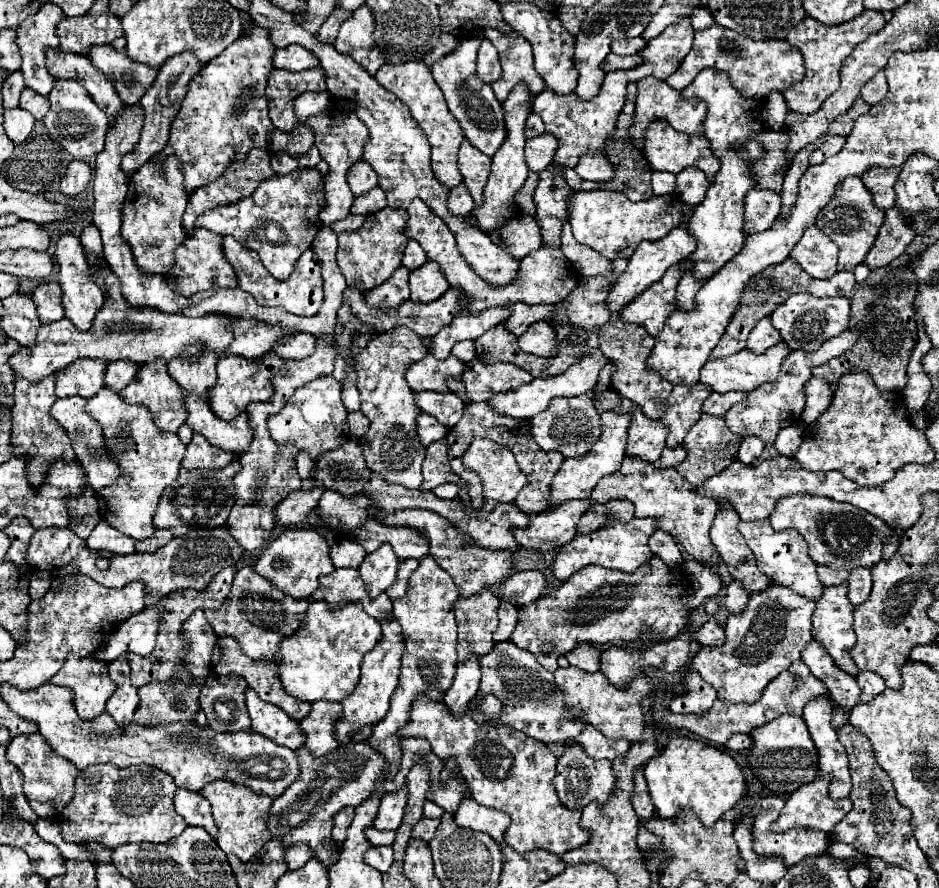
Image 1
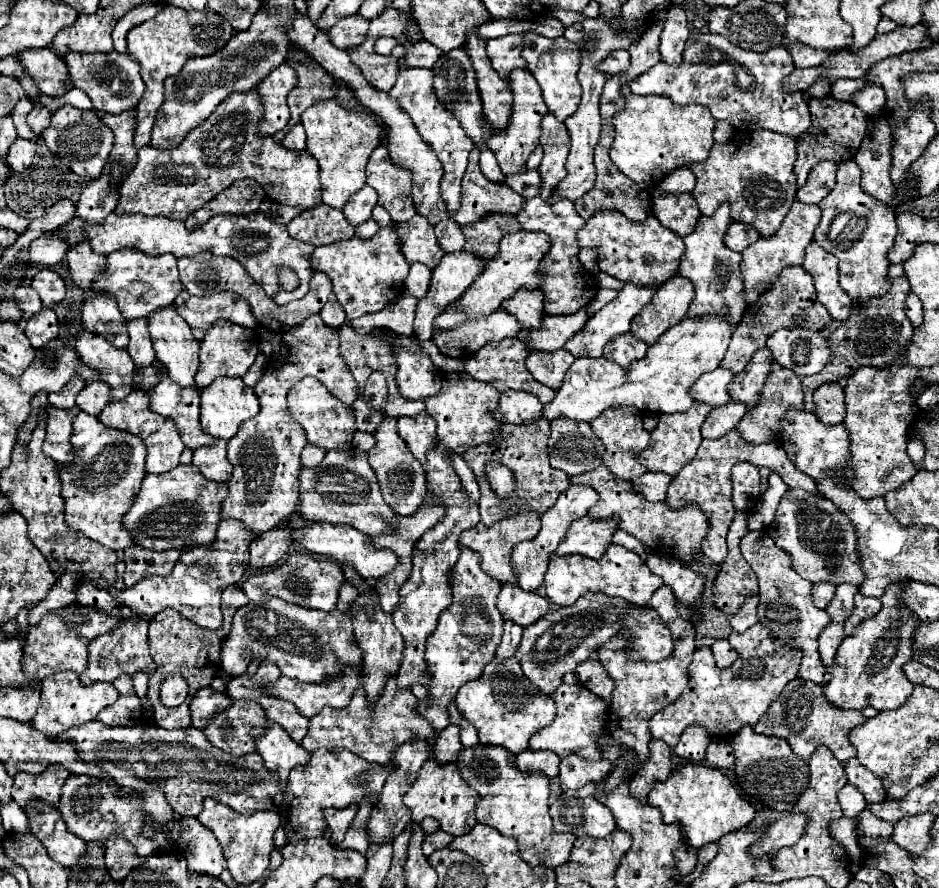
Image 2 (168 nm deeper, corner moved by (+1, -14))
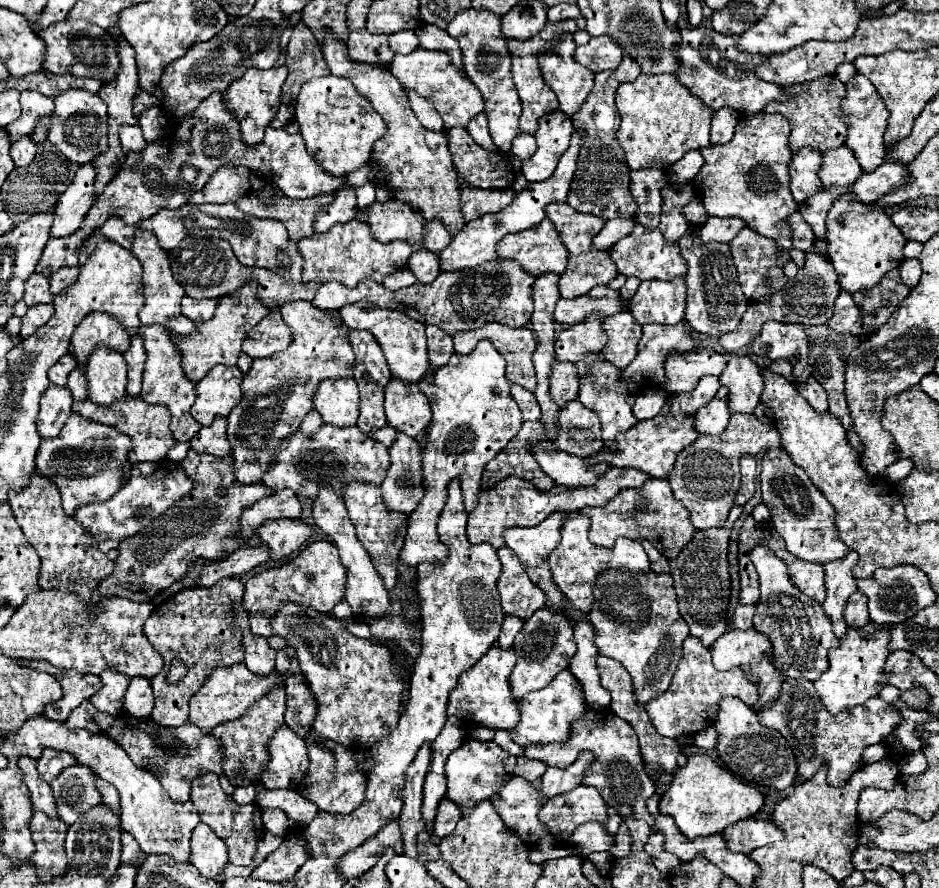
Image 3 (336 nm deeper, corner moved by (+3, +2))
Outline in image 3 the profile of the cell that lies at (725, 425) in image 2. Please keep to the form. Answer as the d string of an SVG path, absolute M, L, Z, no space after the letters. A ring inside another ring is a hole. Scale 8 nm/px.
M721 386L717 390L715 398L695 412L693 426L699 434L719 436L727 428L729 416L731 416L731 412L729 412L729 406L727 406L727 388Z

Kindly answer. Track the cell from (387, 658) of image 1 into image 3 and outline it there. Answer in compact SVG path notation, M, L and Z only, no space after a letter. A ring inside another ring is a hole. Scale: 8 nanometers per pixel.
M321 486L317 492L317 498L313 502L313 520L315 526L319 526L339 548L341 562L347 568L347 602L353 608L353 616L385 616L389 614L389 596L383 586L383 580L379 572L373 568L373 562L369 560L369 554L365 552L363 544L355 536L353 522L349 520L349 514L345 512L343 496L339 496L333 488Z

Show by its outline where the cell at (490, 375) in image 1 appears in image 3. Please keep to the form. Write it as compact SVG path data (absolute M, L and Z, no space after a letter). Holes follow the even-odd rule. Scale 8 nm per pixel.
M513 384L513 386L511 386L511 396L513 396L515 402L519 404L519 410L521 410L523 420L533 420L533 422L535 422L535 420L541 418L541 408L539 408L535 396L533 396L529 390L525 390L525 388Z

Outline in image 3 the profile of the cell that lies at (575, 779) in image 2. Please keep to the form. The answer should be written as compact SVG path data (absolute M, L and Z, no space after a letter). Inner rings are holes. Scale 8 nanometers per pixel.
M581 752L581 760L577 764L571 764L565 770L559 768L547 768L547 772L541 778L541 792L545 798L555 798L559 794L565 794L579 786L579 780L585 772L585 764L589 764L591 756L587 752Z

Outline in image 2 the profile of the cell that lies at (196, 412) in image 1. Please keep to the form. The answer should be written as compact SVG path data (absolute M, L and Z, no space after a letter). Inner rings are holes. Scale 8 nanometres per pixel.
M165 376L151 392L151 410L169 416L175 422L187 448L197 450L215 444L215 438L205 434L199 426L199 392L179 388Z

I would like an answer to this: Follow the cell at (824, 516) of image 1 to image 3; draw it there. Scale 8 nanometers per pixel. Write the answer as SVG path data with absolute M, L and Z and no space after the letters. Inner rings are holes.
M779 448L767 450L763 462L771 462L771 464L761 464L759 478L761 478L763 502L771 508L771 524L783 536L787 550L801 560L817 562L817 564L827 564L831 560L845 556L849 548L841 544L841 540L837 540L837 532L833 524L833 506L811 484L809 476L789 460L785 450Z

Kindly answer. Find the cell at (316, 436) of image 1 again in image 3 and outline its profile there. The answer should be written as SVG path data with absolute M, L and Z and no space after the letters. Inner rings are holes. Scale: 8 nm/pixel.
M333 378L319 384L313 408L321 412L325 424L349 428L357 424L359 392L353 378Z

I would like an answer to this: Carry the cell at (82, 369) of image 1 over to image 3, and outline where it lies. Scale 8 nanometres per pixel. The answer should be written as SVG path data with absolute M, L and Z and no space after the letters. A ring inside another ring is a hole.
M65 354L65 356L49 370L49 380L51 380L53 384L57 384L57 386L65 386L65 384L67 384L67 376L69 376L69 372L71 372L73 368L77 368L75 358L73 358L71 354Z

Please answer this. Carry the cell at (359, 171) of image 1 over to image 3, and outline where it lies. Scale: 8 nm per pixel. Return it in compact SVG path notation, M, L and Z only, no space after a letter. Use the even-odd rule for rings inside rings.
M343 184L341 190L337 190L337 198L333 204L321 208L315 216L315 234L327 232L335 224L345 224L357 216L357 198L355 188L351 184Z

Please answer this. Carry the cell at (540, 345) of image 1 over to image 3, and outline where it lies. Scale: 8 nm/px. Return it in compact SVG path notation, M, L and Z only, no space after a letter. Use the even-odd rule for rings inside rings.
M555 360L549 382L551 382L551 396L561 408L565 408L567 402L577 398L579 380L577 380L577 368L573 364Z

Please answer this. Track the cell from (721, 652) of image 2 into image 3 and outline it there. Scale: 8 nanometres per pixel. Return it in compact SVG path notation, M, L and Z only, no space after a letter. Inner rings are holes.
M755 628L751 630L729 630L725 632L725 636L719 636L717 644L713 646L711 654L713 654L713 666L717 670L731 670L731 668L741 668L747 672L749 680L753 680L753 684L757 684L759 688L759 698L755 702L755 710L763 710L767 704L773 704L779 694L781 694L781 684L783 684L783 676L781 672L777 672L777 668L771 664L769 660L769 652L771 652L771 640L769 636L763 636L763 632L757 632Z

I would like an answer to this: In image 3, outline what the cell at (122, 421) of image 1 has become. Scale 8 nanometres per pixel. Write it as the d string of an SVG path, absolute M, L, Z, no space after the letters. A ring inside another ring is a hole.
M71 414L55 440L41 440L35 468L41 476L51 482L55 480L55 486L61 492L63 508L69 516L73 516L77 506L109 500L121 488L121 464L129 462L125 452L129 452L129 440L125 440L125 436L121 436L115 428L105 428L85 420L83 416Z

